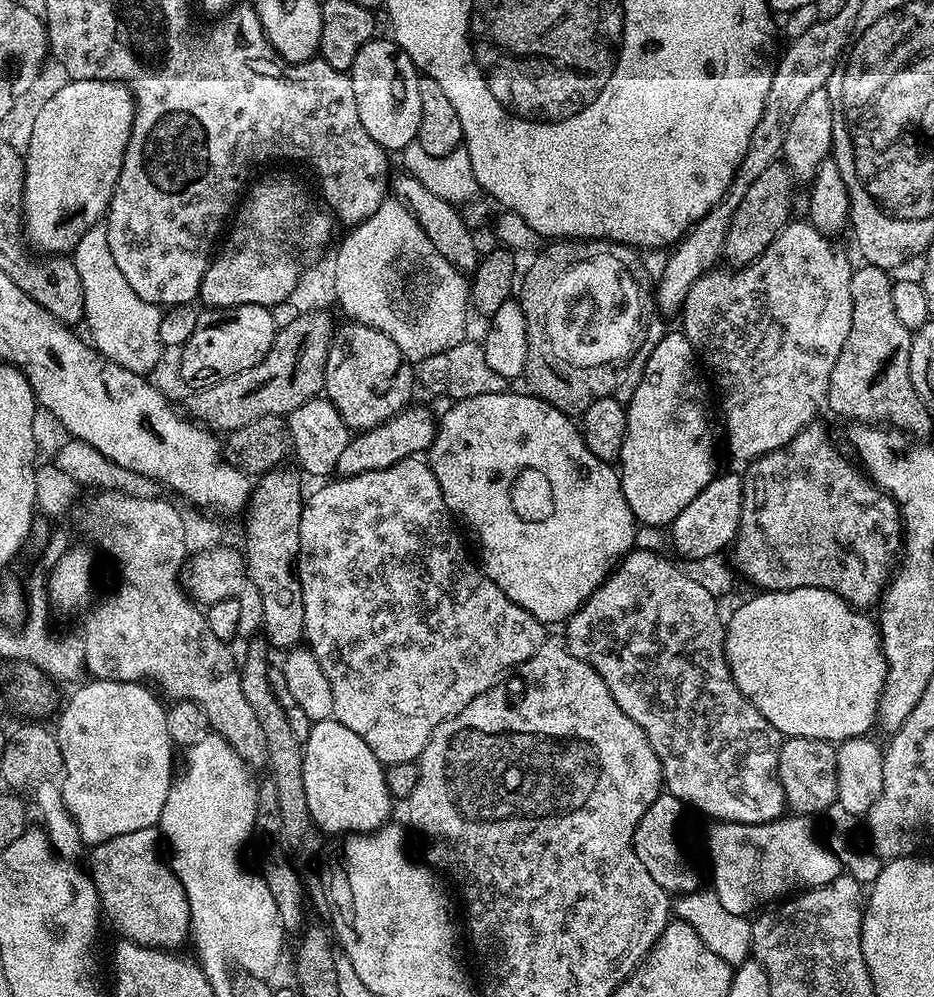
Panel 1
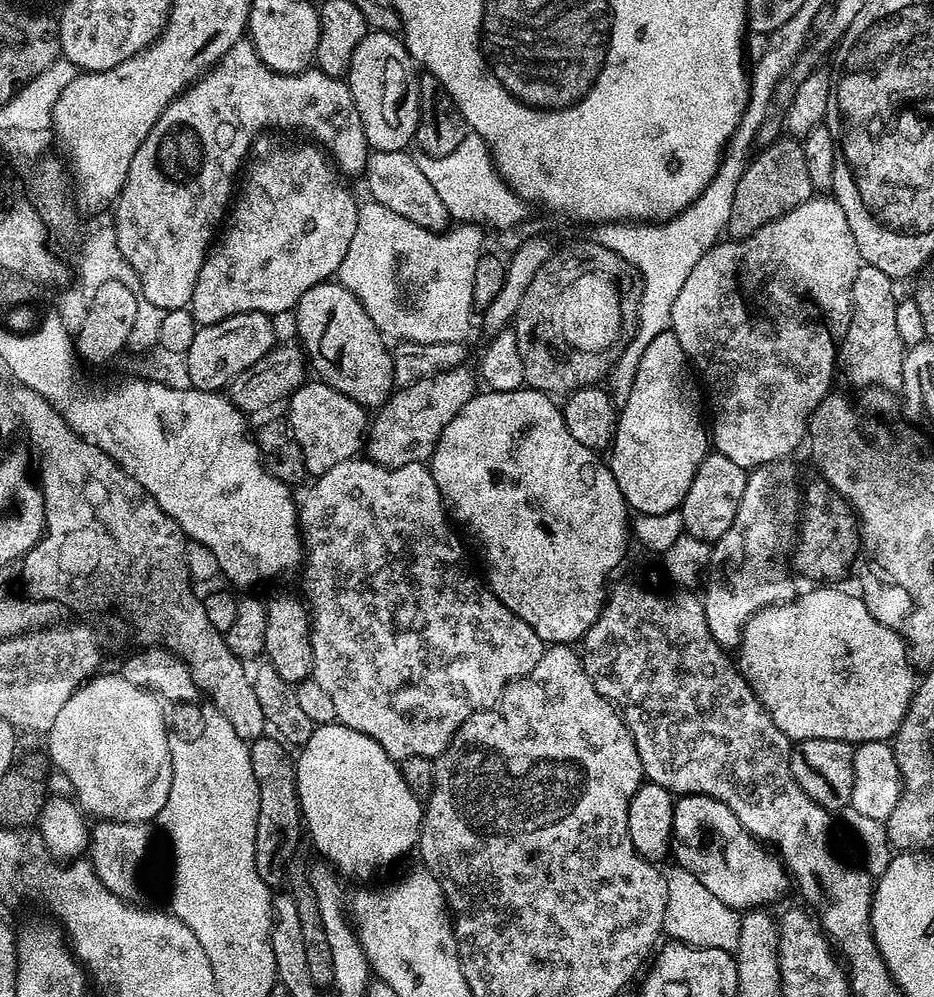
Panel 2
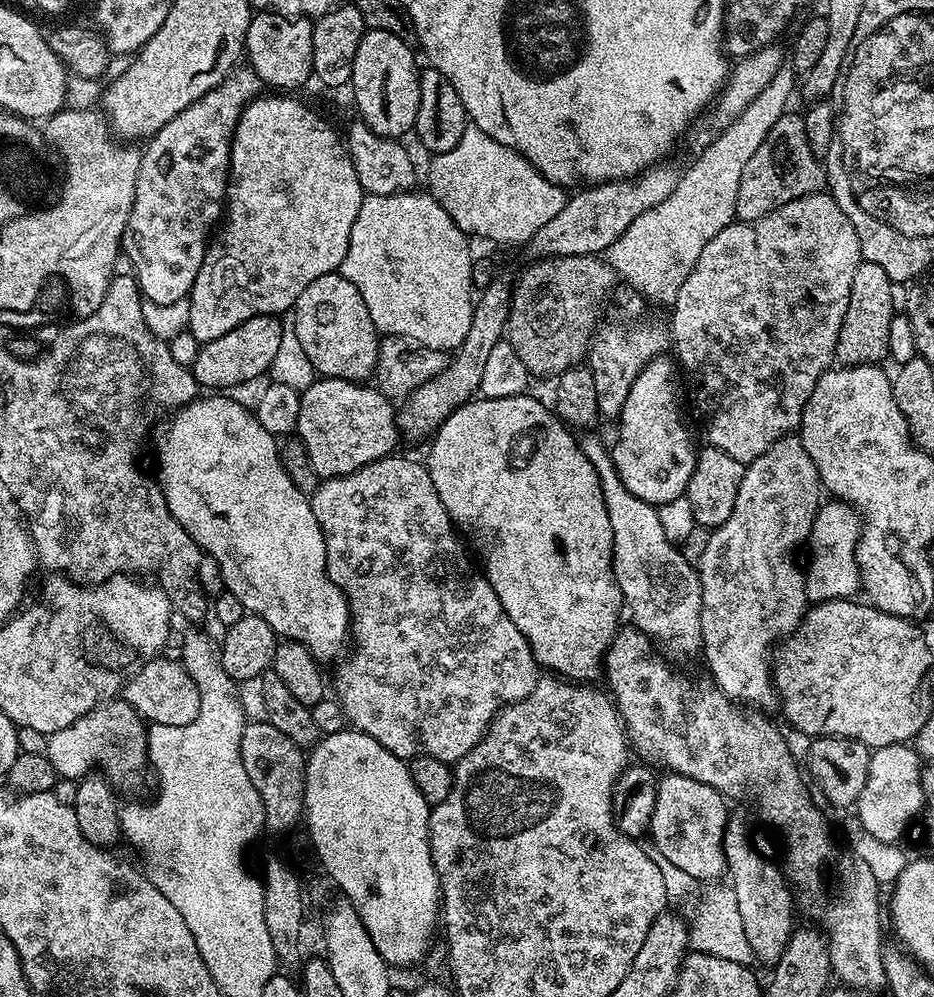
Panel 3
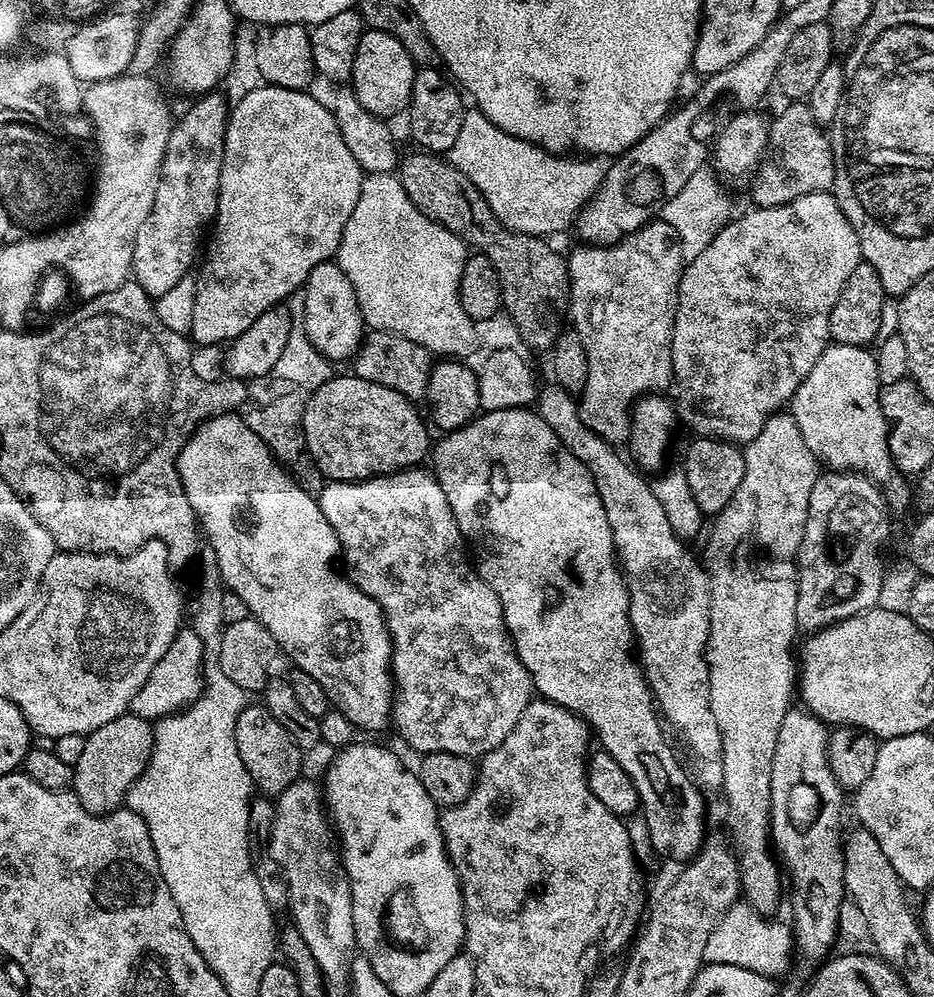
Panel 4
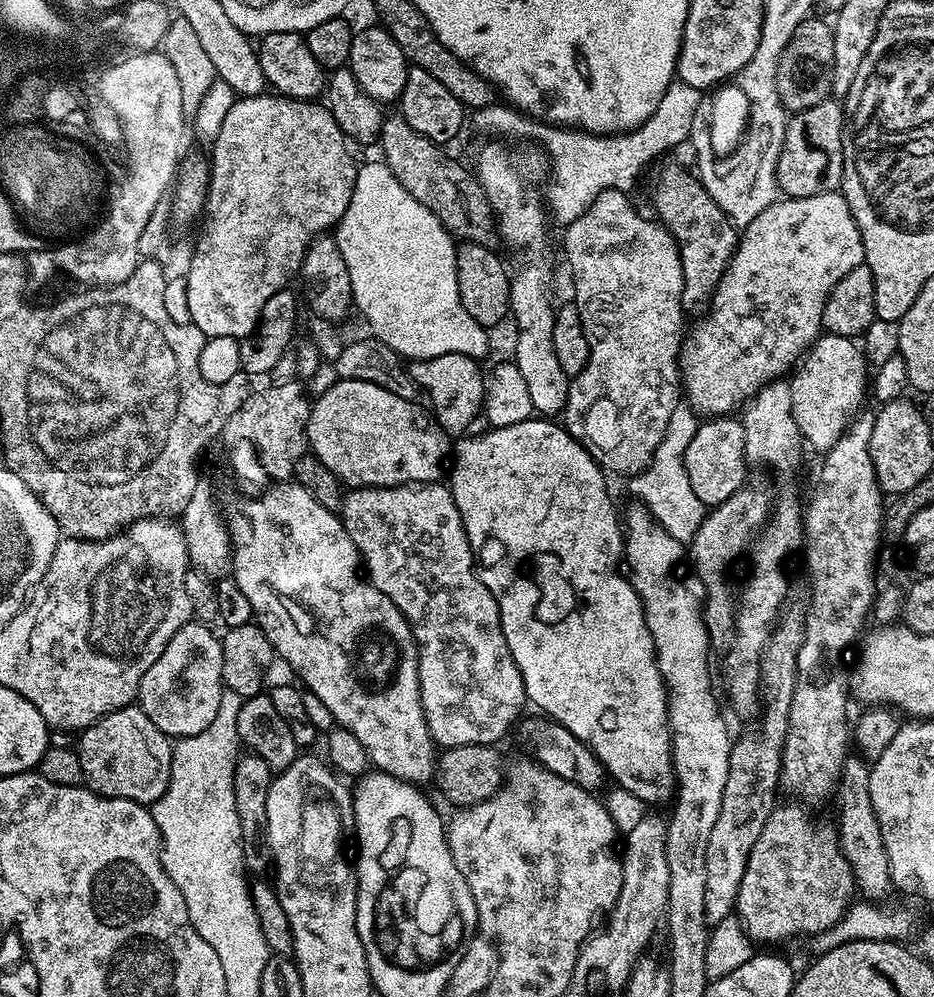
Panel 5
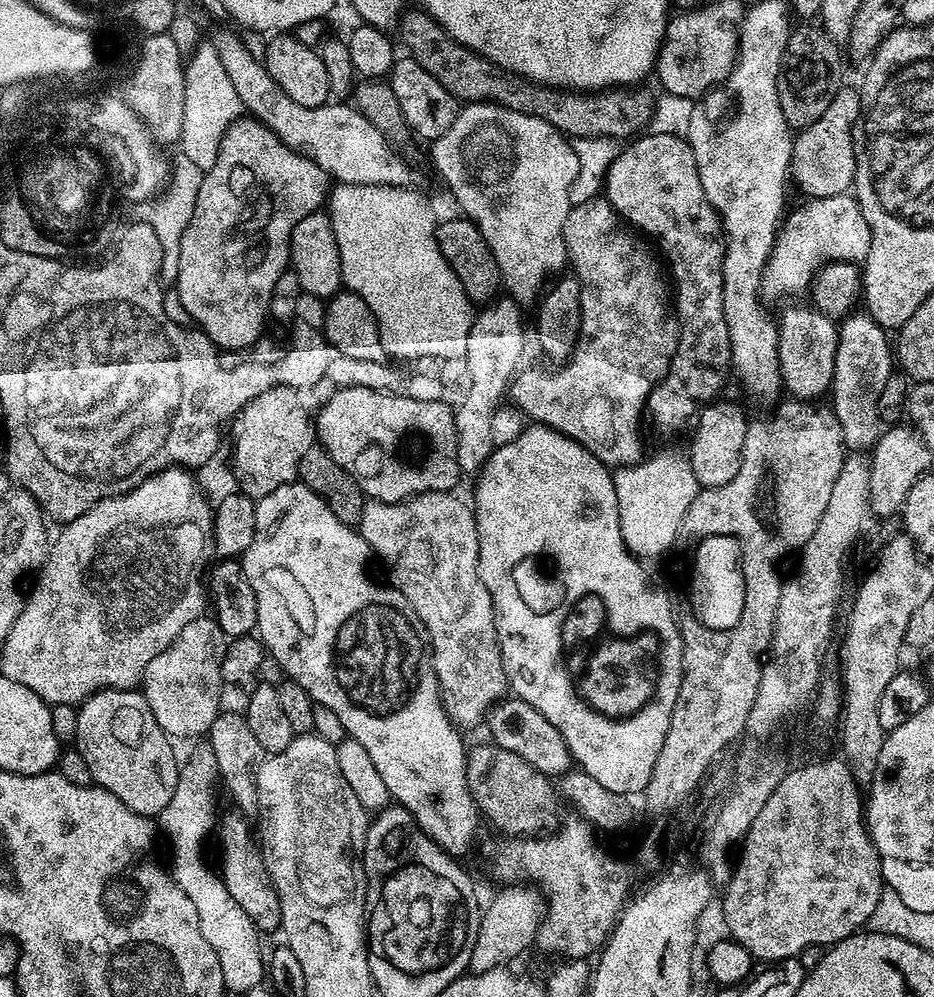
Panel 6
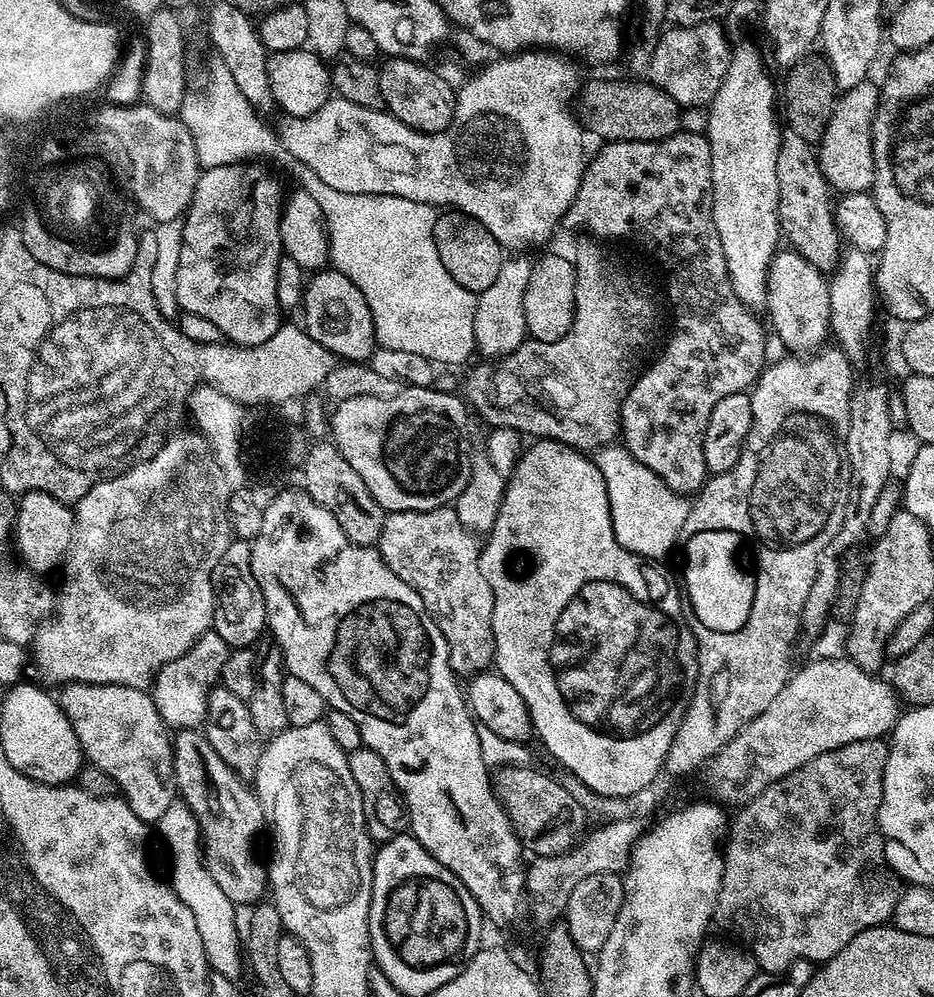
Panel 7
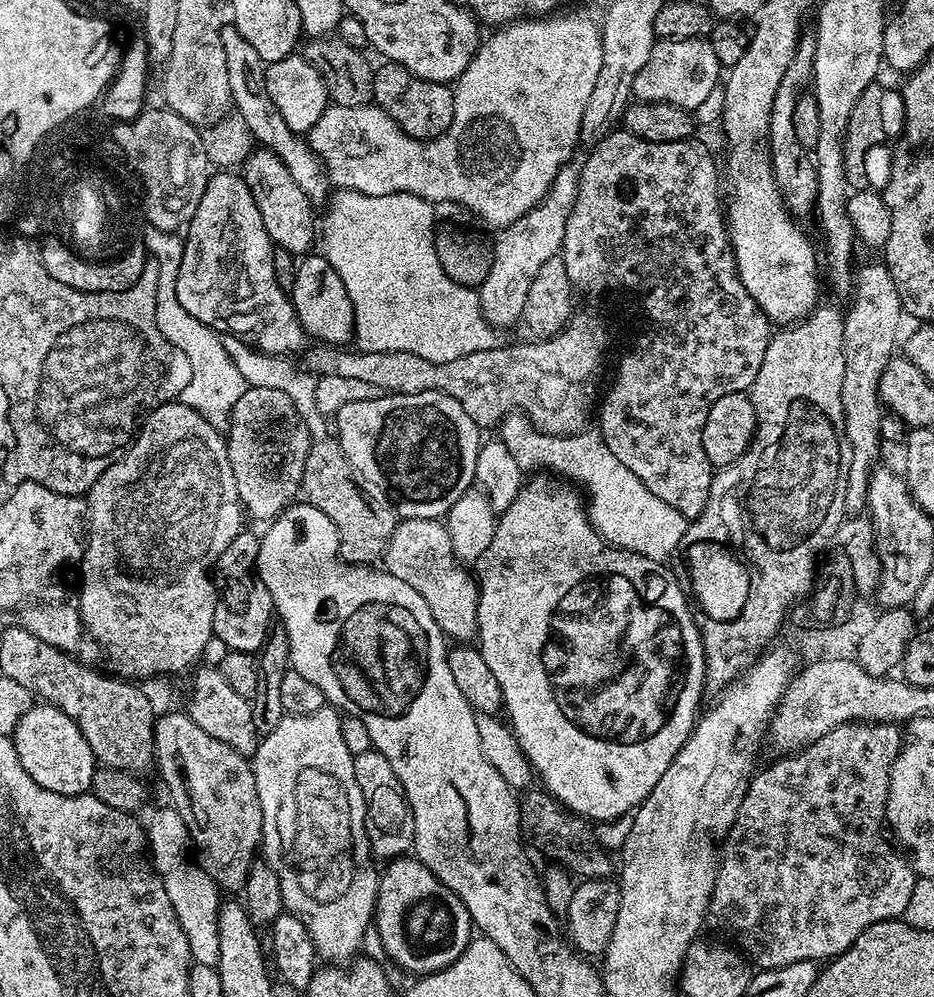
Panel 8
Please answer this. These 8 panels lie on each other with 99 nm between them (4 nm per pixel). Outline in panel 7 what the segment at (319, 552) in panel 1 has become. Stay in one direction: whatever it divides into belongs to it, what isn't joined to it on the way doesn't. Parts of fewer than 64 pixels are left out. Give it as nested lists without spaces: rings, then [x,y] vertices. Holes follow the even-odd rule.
[[[445,506],[425,512],[390,512],[385,515],[380,530],[378,551],[384,564],[406,586],[410,586],[422,598],[424,608],[433,622],[442,630],[448,643],[448,661],[453,672],[460,678],[471,678],[477,672],[491,669],[496,655],[492,615],[494,614],[494,594],[488,585],[488,577],[480,572],[481,545],[477,537],[464,528],[459,521],[455,507]]]

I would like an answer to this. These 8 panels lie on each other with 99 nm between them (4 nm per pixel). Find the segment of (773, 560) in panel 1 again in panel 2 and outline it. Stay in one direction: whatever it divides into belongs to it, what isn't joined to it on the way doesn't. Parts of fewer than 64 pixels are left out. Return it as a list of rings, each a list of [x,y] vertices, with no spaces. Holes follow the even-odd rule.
[[[822,478],[816,481],[802,492],[802,507],[798,515],[798,535],[794,540],[794,551],[790,560],[796,568],[805,576],[808,582],[840,582],[840,579],[848,572],[848,567],[857,563],[860,554],[860,525],[856,519],[848,501],[843,500],[832,487]]]

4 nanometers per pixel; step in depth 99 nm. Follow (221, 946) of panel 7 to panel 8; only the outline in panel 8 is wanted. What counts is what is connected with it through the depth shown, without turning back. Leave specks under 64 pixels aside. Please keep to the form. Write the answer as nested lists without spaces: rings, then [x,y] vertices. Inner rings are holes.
[[[167,807],[158,809],[153,814],[152,821],[146,824],[146,844],[148,840],[152,847],[151,867],[164,883],[170,906],[174,906],[174,914],[186,934],[186,942],[190,942],[193,961],[214,968],[218,962],[218,918],[222,892],[190,855],[190,833],[184,817],[175,807]]]

